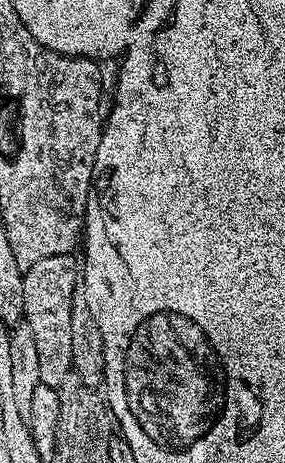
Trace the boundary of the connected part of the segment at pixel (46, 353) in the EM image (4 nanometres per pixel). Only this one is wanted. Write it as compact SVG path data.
M72 254L46 256L38 264L23 271L25 286L25 310L23 321L28 323L38 348L41 383L61 387L72 374L70 354L70 308L78 292L78 262Z

